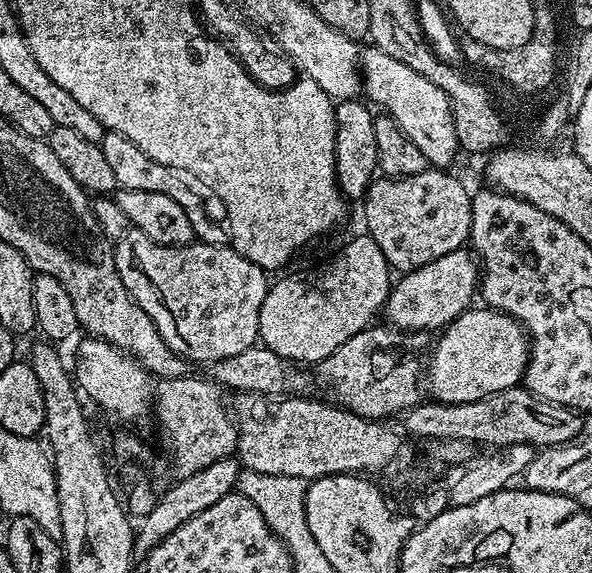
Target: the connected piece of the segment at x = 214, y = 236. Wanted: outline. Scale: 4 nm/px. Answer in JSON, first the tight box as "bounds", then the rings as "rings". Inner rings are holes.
{"bounds":[101,132,229,244],"rings":[[[104,132],[101,144],[105,151],[105,160],[109,162],[109,167],[117,179],[119,189],[128,189],[129,191],[157,191],[157,195],[169,195],[169,199],[174,199],[185,211],[185,215],[189,215],[189,223],[193,223],[195,236],[202,244],[228,244],[229,234],[226,228],[220,222],[218,225],[207,214],[207,209],[203,206],[202,199],[190,189],[192,186],[176,170],[165,167],[153,159],[149,159],[149,155],[145,155],[145,151],[141,151],[141,147],[129,143],[129,139],[125,139],[120,133]]]}

